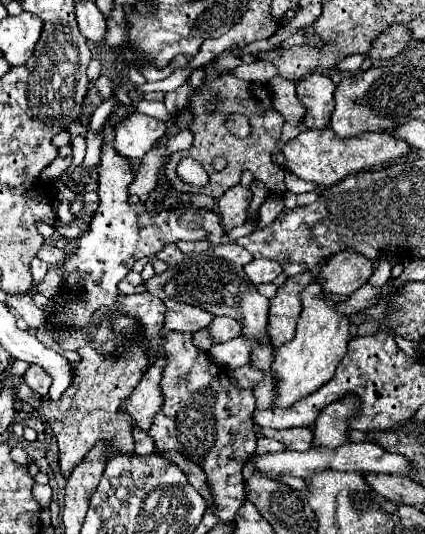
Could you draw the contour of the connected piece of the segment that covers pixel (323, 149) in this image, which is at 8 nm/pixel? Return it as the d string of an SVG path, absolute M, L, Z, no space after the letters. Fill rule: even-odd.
M308 129L302 131L298 137L290 139L282 153L284 153L284 167L292 173L296 173L300 179L304 181L312 181L318 185L336 185L342 179L346 179L348 175L358 173L360 169L370 169L378 163L384 163L388 159L400 157L408 151L408 143L404 143L402 139L394 139L390 133L380 133L380 131L366 131L362 135L354 135L348 139L338 137L334 131L326 129Z

